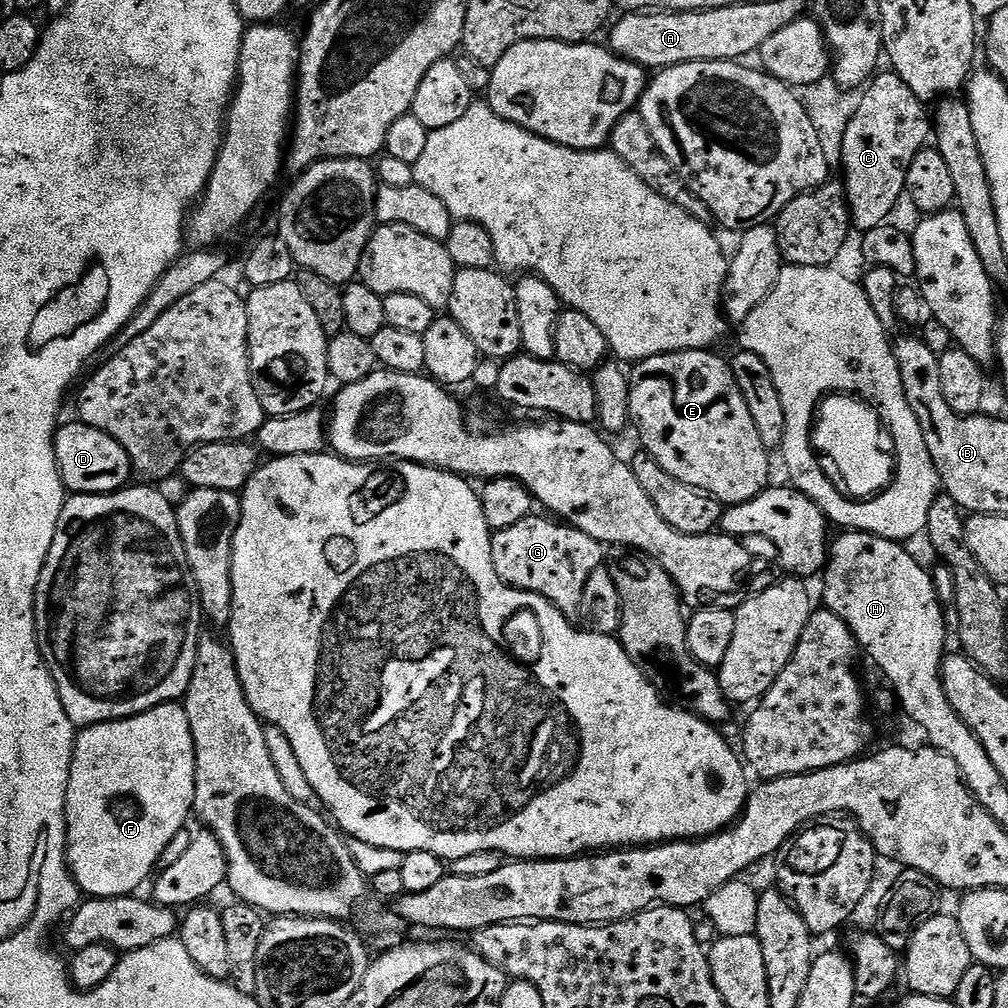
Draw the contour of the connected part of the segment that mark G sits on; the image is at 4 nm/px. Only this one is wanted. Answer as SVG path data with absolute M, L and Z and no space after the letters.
M533 514L522 518L522 522L514 522L514 526L493 531L494 570L498 570L498 578L504 584L546 598L562 615L572 618L575 612L581 611L586 578L605 563L606 548L590 538L590 534L582 534L582 530L544 516Z

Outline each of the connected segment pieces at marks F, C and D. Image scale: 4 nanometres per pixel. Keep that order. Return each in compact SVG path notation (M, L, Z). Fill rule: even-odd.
M183 703L159 704L137 716L127 716L124 720L111 720L108 724L87 725L77 735L76 749L72 755L70 766L70 782L66 794L64 817L68 823L68 870L76 880L81 893L88 898L114 898L115 896L131 896L144 884L148 875L151 877L157 871L162 850L170 843L170 838L178 834L189 823L194 809L194 790L196 789L196 751L194 738L190 734L190 718L186 718Z
M882 72L868 82L842 139L842 183L848 195L852 228L860 234L889 223L888 215L906 196L907 168L930 140L930 112L924 109L925 101L916 97L897 72Z
M79 420L57 429L55 434L55 458L59 464L64 487L73 495L108 495L125 487L132 478L132 463L122 446L102 430L86 426Z

